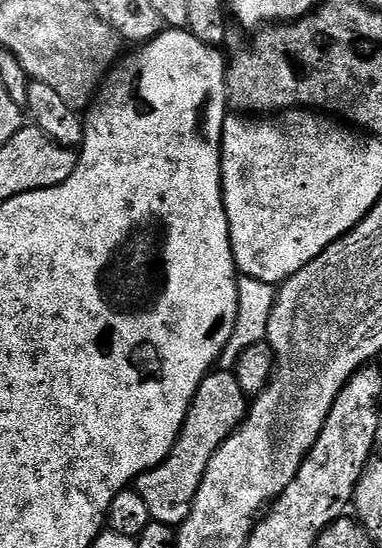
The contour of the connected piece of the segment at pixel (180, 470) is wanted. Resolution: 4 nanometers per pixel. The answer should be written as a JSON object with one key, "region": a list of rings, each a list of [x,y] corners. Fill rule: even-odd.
{"region":[[[215,369],[213,372],[207,373],[203,382],[198,383],[198,391],[196,396],[190,400],[190,410],[182,419],[182,431],[180,436],[174,439],[172,452],[166,455],[164,461],[158,463],[158,467],[155,470],[143,470],[136,480],[138,494],[144,496],[144,504],[148,504],[148,512],[153,521],[161,525],[177,528],[182,525],[184,520],[188,520],[198,495],[198,489],[204,480],[206,466],[209,465],[219,446],[227,442],[231,434],[242,425],[247,413],[248,396],[242,391],[237,377],[229,369]]]}

